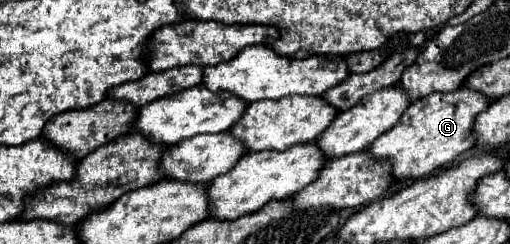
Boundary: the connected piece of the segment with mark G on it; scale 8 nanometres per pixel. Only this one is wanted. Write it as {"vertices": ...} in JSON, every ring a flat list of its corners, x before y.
{"vertices":[[466,86,446,94,430,94,428,98,412,102,402,114,400,122,384,132,380,138,376,138,376,142,370,144,368,152,376,158,388,158,392,162,392,174,398,180,422,178,476,144,476,116,484,112,490,104,492,102,486,102,482,94,466,90]]}

